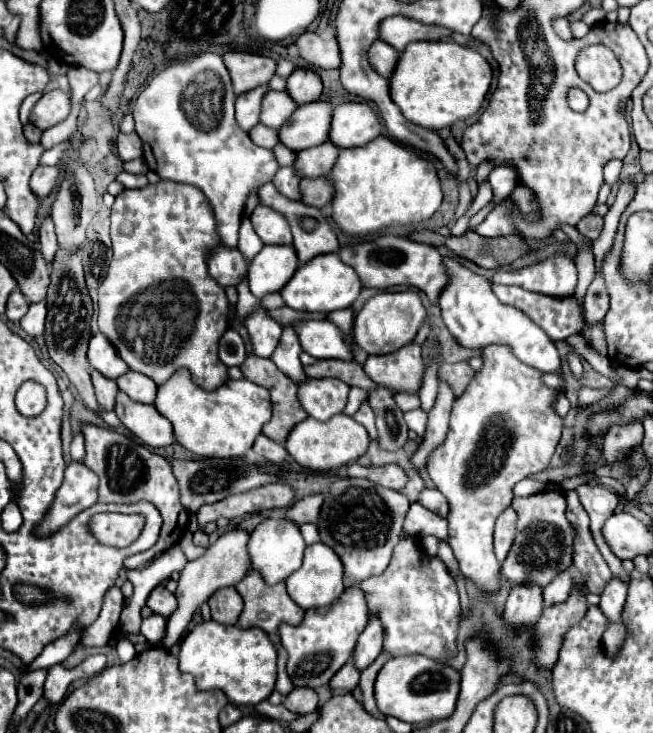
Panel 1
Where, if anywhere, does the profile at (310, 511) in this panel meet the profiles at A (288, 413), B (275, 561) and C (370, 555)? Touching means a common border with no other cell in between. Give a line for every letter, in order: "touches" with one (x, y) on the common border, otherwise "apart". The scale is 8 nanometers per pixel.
A: apart
B: touches (289, 520)
C: touches (320, 508)

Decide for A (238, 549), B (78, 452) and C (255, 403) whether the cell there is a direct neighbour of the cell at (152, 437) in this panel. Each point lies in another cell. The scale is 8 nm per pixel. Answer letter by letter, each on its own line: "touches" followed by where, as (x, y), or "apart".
A: apart
B: apart
C: touches (166, 419)

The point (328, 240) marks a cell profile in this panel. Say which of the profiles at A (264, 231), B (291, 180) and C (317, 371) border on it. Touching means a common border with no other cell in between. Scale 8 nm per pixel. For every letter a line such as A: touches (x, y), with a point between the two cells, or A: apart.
A: touches (283, 216)
B: touches (282, 193)
C: apart

